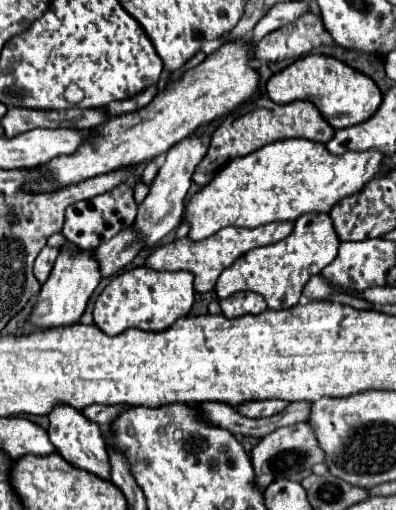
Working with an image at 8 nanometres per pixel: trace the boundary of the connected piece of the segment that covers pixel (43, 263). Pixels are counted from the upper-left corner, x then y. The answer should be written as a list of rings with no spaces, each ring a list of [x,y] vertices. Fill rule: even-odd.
[[[44,247],[40,251],[40,255],[36,257],[36,263],[34,263],[34,277],[44,283],[52,271],[52,265],[54,265],[54,259],[58,255],[58,249],[56,247]]]

